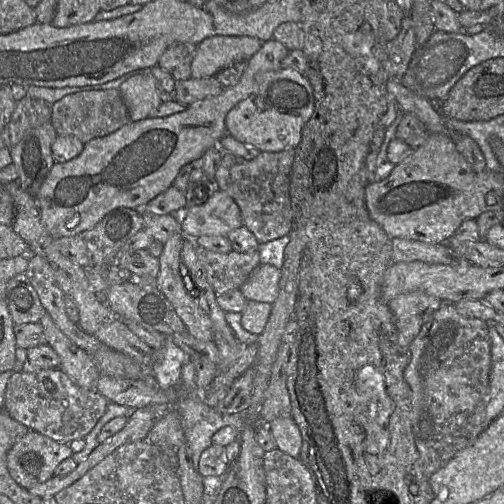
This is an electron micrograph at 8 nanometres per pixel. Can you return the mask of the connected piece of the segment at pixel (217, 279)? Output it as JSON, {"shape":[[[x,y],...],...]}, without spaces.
{"shape":[[[196,247],[196,254],[207,280],[217,295],[240,287],[260,265],[259,251],[218,253]]]}

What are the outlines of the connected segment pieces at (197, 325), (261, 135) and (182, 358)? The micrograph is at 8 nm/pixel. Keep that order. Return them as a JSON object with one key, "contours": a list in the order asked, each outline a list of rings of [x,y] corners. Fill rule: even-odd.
{"contours":[[[[177,233],[164,244],[163,252],[159,257],[157,287],[170,301],[191,335],[202,341],[213,341],[212,321],[186,288],[181,272],[181,254],[185,239],[183,233]]],[[[283,66],[263,73],[257,90],[228,112],[225,119],[226,133],[260,152],[296,148],[314,109],[313,88],[307,77],[291,67]]],[[[166,337],[163,347],[156,350],[152,375],[161,389],[169,390],[180,383],[183,366],[189,356],[177,346],[170,337]]]]}

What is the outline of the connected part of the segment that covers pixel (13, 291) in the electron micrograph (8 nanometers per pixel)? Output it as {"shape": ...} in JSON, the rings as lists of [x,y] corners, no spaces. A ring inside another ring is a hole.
{"shape":[[[25,273],[11,278],[6,286],[6,301],[13,323],[38,323],[47,312]]]}

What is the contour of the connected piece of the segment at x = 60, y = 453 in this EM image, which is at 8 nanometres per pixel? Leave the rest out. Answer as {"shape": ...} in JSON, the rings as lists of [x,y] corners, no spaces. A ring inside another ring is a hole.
{"shape":[[[30,430],[8,451],[7,467],[15,482],[21,487],[29,489],[52,478],[56,467],[72,455],[73,451],[68,443],[57,442],[34,430]]]}

